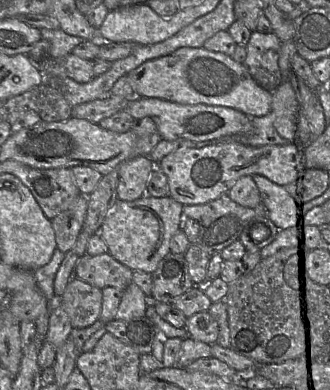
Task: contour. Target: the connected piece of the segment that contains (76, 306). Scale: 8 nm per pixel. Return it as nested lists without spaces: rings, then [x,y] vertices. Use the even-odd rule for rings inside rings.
[[[76,276],[66,285],[61,296],[61,305],[73,328],[86,328],[100,319],[102,291]]]

